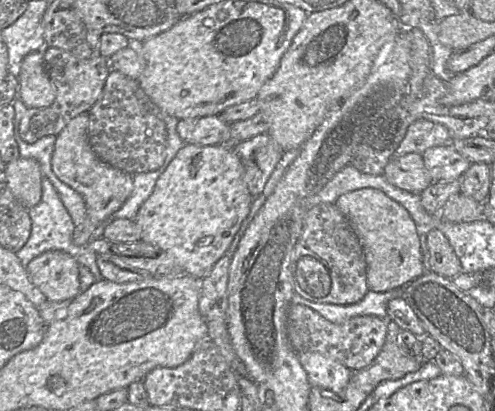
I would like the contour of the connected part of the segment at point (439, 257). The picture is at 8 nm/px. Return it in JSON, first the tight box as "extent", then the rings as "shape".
{"extent":[427,229,462,278],"shape":[[[438,229],[427,233],[430,271],[443,277],[454,278],[462,273],[460,261],[446,236]]]}

